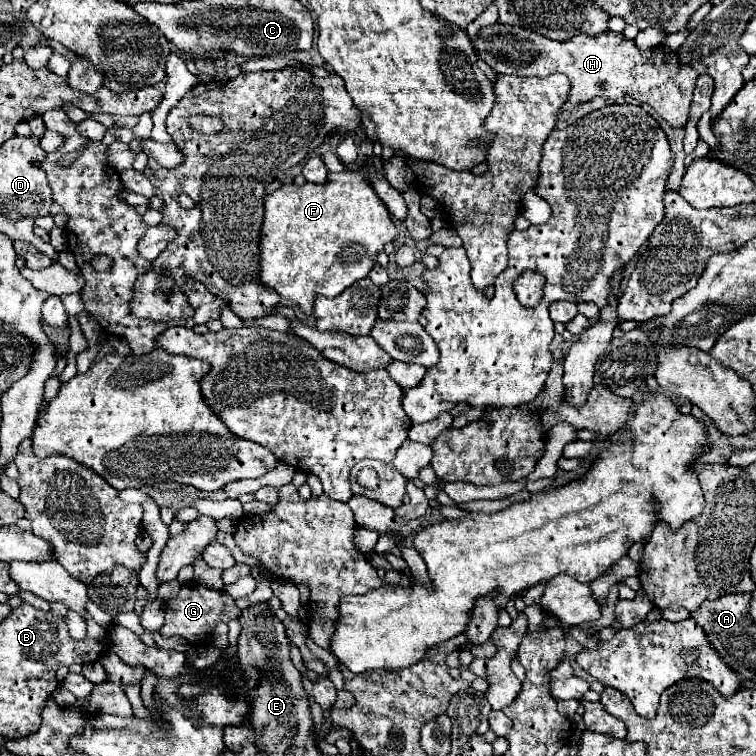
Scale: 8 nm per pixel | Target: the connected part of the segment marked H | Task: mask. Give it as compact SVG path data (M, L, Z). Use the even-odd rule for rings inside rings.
M493 23L479 31L473 49L479 57L503 75L521 77L545 77L551 73L563 73L569 77L571 93L561 111L571 111L575 105L591 101L595 97L619 99L631 97L639 103L649 105L663 117L671 127L685 127L689 119L691 97L695 89L697 71L677 65L677 53L665 55L661 47L641 51L633 41L625 41L619 33L599 33L597 37L575 35L567 41L547 39L531 29L511 27Z

